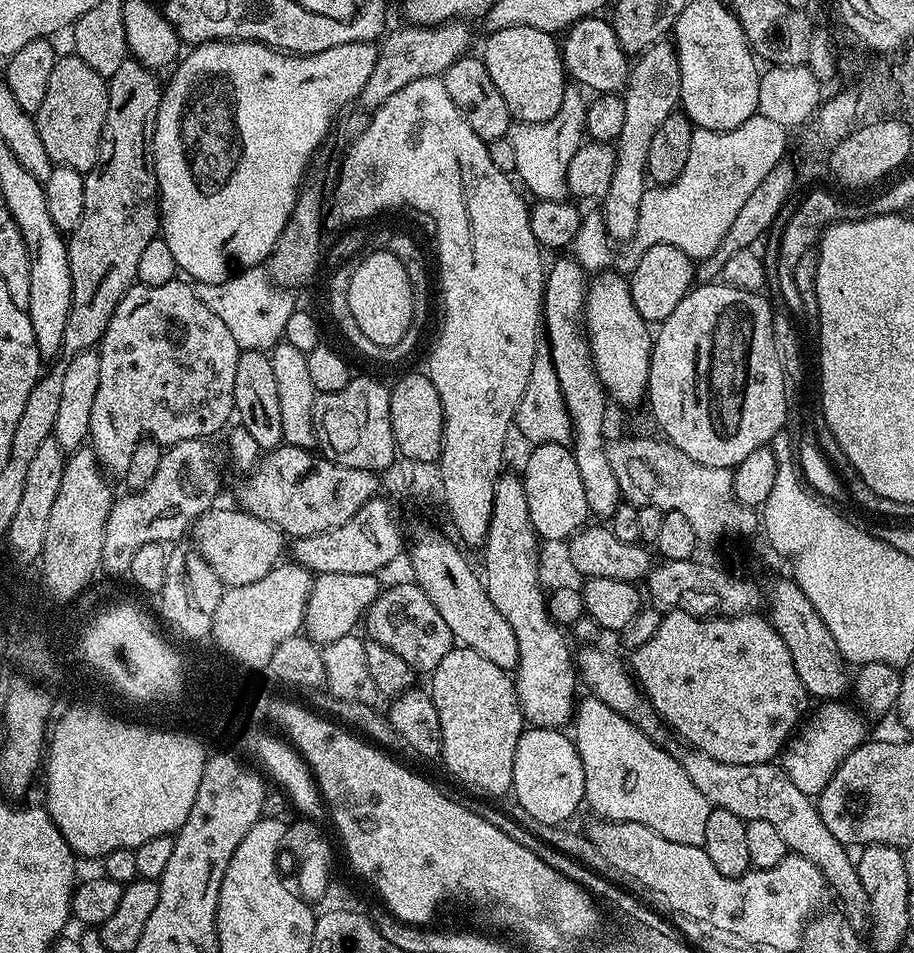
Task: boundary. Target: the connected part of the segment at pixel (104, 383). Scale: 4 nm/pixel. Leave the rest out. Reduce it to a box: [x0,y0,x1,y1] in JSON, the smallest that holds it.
[88,279,242,478]

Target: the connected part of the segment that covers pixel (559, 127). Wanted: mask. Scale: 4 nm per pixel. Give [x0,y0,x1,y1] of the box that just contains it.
[506,87,588,200]

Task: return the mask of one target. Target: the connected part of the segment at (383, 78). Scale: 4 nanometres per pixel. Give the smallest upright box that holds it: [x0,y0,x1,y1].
[358,20,472,110]

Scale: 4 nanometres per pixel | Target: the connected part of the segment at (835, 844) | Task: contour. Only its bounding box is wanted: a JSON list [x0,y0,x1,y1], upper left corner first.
[674,746,869,930]

